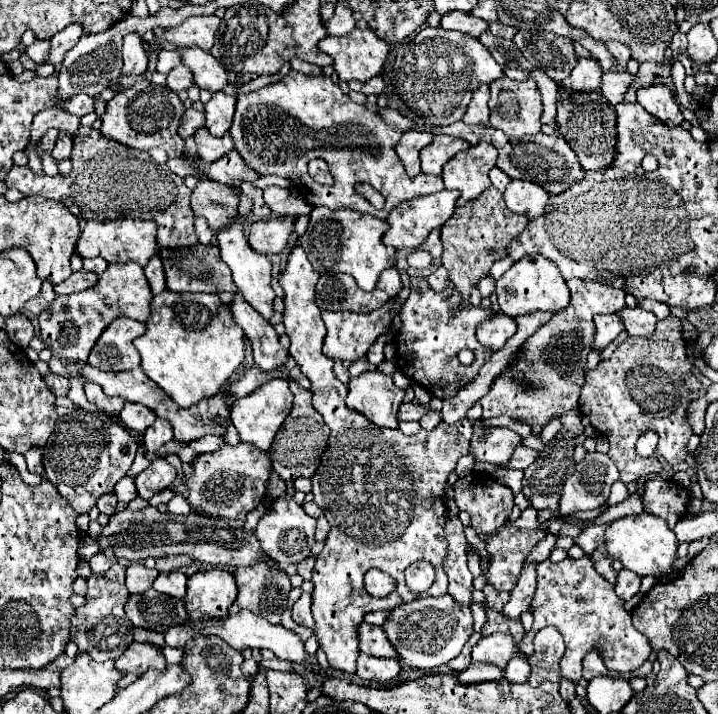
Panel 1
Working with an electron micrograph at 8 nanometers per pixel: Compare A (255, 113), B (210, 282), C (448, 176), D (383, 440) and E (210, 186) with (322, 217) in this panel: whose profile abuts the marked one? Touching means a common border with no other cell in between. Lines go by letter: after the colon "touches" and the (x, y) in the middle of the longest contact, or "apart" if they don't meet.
A: touches (351, 209)
B: apart
C: apart
D: touches (308, 259)
E: apart

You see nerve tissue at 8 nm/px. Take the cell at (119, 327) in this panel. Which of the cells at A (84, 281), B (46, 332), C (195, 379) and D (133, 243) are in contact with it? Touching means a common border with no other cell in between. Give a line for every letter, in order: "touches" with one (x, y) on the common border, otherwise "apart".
A: apart
B: touches (107, 326)
C: touches (135, 346)
D: apart

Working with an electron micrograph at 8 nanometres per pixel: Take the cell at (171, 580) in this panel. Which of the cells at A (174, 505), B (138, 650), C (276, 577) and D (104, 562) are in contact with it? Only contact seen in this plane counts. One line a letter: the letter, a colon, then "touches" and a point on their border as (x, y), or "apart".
A: apart
B: apart
C: apart
D: apart

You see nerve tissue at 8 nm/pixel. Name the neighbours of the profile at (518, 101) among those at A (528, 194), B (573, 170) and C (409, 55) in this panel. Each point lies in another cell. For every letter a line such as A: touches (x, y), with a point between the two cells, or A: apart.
A: apart
B: touches (509, 136)
C: touches (496, 79)

